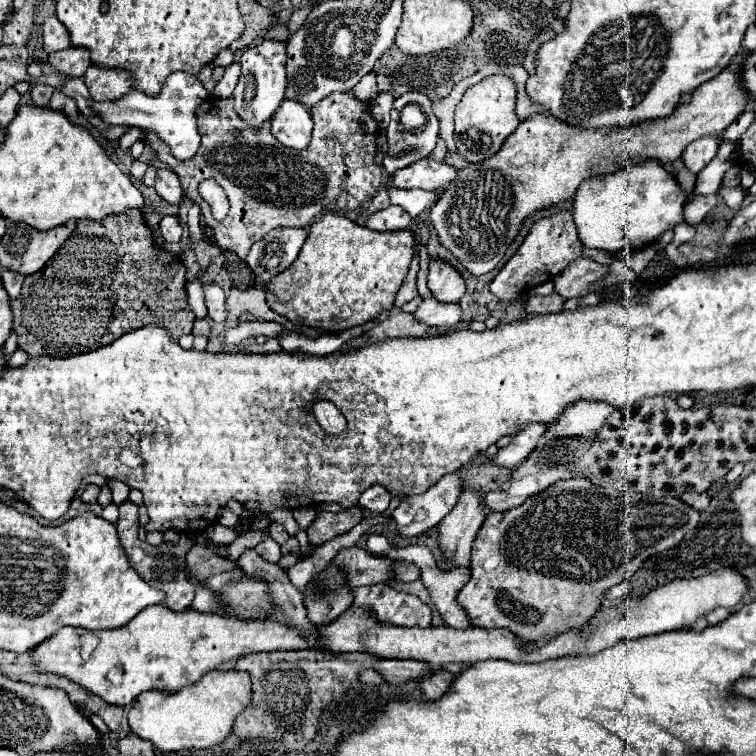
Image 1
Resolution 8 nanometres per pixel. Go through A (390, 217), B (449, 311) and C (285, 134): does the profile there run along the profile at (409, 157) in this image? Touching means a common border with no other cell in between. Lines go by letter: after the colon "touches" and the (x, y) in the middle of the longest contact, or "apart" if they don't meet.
A: apart
B: apart
C: apart

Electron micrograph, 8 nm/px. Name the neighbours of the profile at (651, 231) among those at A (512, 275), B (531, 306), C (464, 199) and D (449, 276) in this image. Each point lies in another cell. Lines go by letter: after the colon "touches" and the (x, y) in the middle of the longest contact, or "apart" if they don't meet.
A: touches (576, 229)
B: apart
C: touches (619, 171)
D: apart

